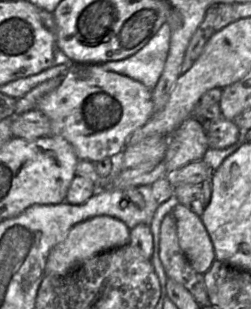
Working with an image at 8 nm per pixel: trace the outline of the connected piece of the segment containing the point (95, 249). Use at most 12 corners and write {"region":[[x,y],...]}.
{"region":[[102,215],[74,225],[49,252],[45,275],[128,245],[130,229]]}

